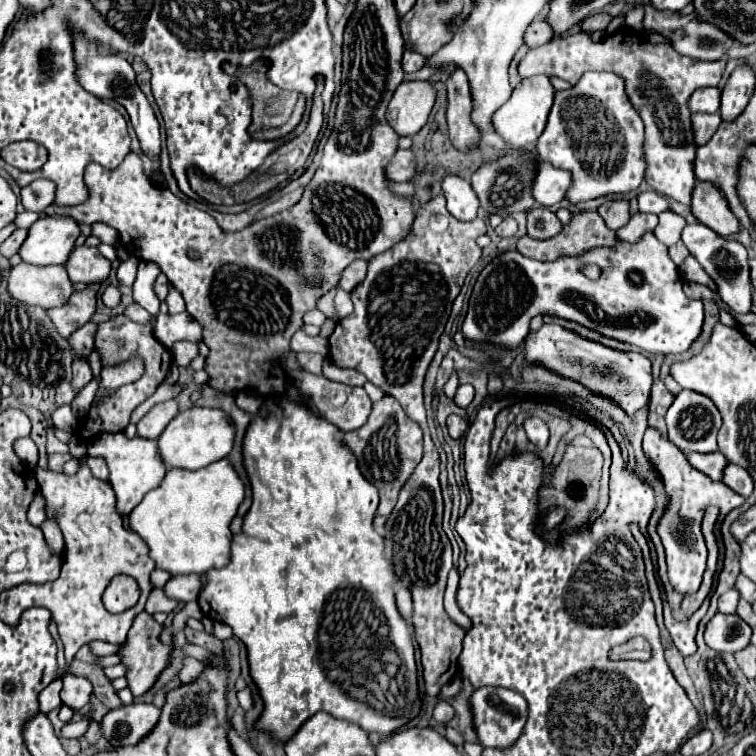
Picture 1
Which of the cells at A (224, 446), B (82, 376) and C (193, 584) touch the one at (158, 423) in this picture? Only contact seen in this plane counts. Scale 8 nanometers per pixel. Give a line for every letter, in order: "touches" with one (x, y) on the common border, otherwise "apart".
A: touches (167, 425)
B: apart
C: apart

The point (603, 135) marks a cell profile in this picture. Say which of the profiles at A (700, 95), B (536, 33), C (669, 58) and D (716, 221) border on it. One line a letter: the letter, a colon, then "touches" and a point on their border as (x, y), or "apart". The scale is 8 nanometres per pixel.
A: apart
B: apart
C: touches (631, 105)
D: apart

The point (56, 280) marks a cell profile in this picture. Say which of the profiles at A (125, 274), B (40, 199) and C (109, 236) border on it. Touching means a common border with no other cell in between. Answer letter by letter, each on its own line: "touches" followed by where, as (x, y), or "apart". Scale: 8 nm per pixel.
A: apart
B: apart
C: apart

